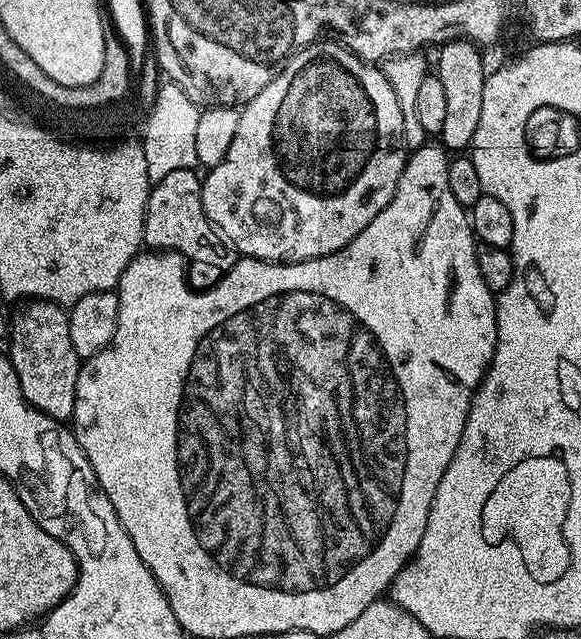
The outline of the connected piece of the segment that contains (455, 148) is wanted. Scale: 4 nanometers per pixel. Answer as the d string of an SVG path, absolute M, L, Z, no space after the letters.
M449 40L441 45L437 52L436 75L444 86L447 104L440 144L451 153L462 154L469 149L476 134L476 126L480 126L480 109L484 103L484 82L488 75L488 67L486 68L485 62L482 61L483 49L470 40Z

